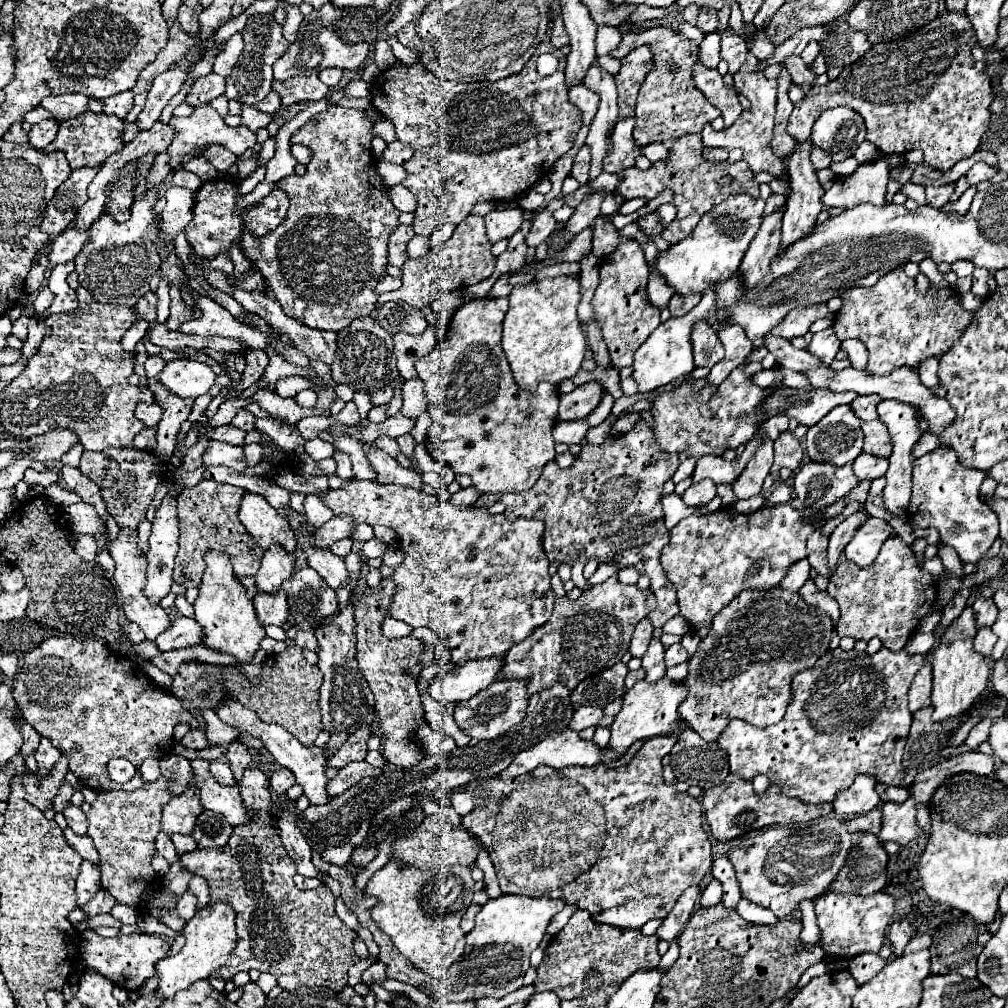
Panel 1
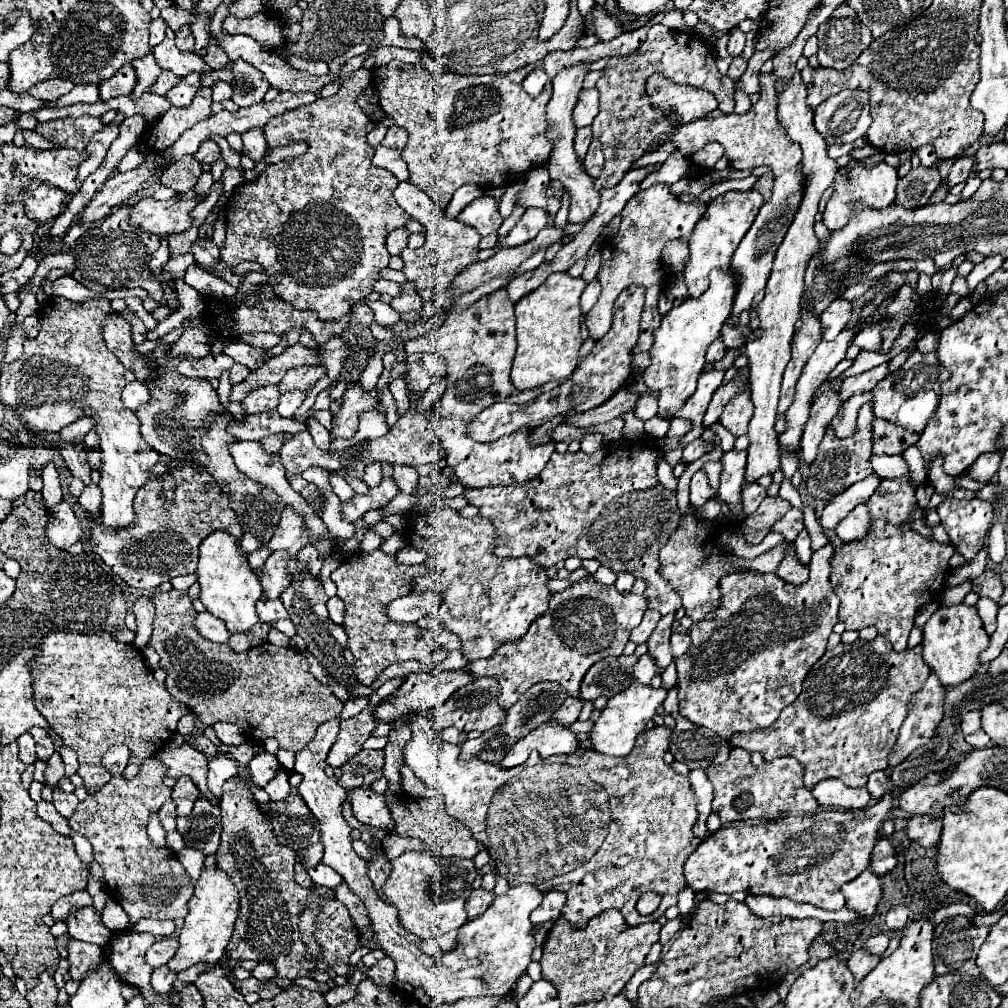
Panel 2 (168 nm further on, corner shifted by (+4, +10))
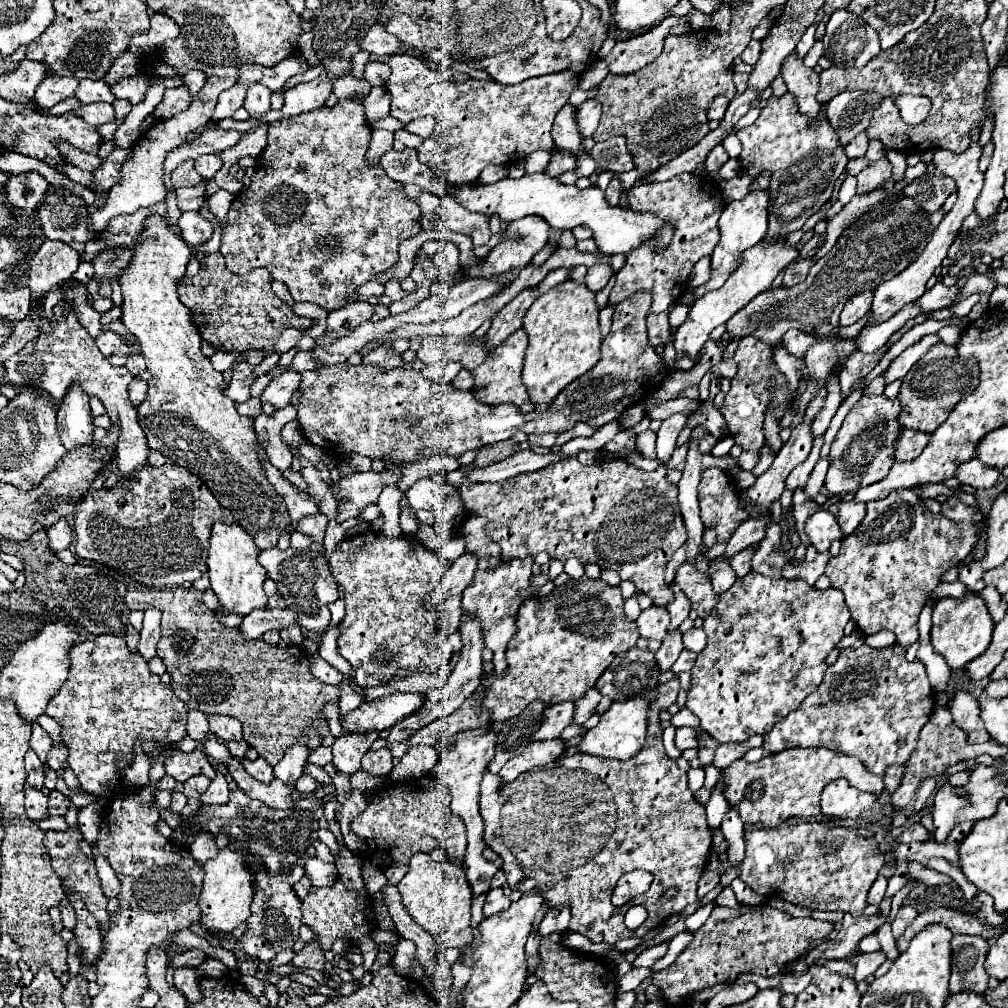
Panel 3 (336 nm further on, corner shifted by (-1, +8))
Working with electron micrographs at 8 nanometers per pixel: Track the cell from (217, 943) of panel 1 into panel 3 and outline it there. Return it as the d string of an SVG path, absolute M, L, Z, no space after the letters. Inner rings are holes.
M227 846L219 850L215 858L207 860L203 868L205 868L205 880L199 898L199 908L201 908L199 922L207 932L231 936L231 932L251 916L249 906L253 898L253 882L251 882L251 870L247 866L247 860L243 854L231 852L231 848Z

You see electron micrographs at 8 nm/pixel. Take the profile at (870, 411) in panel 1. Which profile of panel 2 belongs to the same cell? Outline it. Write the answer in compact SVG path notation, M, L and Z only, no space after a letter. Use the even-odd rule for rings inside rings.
M912 352L910 358L902 364L902 368L898 368L898 372L890 374L886 380L882 380L872 392L874 392L874 414L876 418L882 420L890 420L902 428L906 428L908 432L916 432L922 434L928 420L932 418L938 400L940 400L940 384L942 380L948 380L950 372L946 372L946 368L942 368L942 364L938 364L938 356L936 352Z

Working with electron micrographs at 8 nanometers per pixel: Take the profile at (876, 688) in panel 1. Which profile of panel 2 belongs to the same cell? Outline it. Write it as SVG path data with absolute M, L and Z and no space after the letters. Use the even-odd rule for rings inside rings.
M884 636L872 642L840 642L812 666L798 700L786 706L770 728L736 734L730 744L760 752L766 762L780 756L798 758L806 768L804 784L810 790L826 778L838 778L852 788L866 786L872 772L888 768L888 754L906 720L908 704L928 674L922 646L894 652Z

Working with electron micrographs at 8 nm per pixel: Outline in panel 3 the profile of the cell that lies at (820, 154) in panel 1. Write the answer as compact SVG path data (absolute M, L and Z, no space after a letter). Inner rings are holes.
M861 134L861 136L853 138L853 140L845 146L845 154L847 154L849 158L859 158L859 156L863 156L863 154L865 154L867 144L869 144L867 134Z

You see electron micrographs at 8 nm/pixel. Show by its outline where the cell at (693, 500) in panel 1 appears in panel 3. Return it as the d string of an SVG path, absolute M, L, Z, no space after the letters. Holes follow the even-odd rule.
M707 468L699 484L699 508L705 526L715 528L717 540L727 542L735 526L747 520L747 514L739 508L737 484L719 468Z

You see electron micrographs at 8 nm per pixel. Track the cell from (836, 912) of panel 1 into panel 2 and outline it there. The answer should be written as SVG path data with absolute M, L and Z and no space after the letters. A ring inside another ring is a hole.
M868 868L866 872L862 872L862 876L844 884L842 894L848 898L846 906L854 908L862 918L872 918L882 898L882 888L878 882L880 878Z

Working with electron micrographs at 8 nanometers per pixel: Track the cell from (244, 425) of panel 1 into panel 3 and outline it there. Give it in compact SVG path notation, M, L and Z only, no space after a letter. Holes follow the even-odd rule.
M287 370L283 372L281 376L273 378L269 382L269 386L263 390L263 394L259 396L259 400L265 404L271 404L275 410L279 408L285 408L289 402L291 402L291 394L297 390L299 386L299 372L293 372L293 370Z

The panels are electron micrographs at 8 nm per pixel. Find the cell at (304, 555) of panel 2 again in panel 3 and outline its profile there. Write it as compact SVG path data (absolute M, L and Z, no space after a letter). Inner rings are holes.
M317 512L317 514L313 514L313 516L301 518L297 530L299 530L301 534L311 536L317 544L323 544L323 532L325 532L325 526L327 526L327 516L323 516L321 512Z

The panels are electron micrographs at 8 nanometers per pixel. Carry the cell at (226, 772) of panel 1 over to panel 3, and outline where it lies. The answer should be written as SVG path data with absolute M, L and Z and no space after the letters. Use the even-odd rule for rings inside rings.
M217 772L217 778L209 784L207 792L201 794L201 804L225 804L229 800L229 788L227 788L227 778Z

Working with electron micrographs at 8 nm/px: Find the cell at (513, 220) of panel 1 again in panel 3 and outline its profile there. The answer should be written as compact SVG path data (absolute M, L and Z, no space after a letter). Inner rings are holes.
M423 192L417 198L421 206L421 226L423 230L453 230L471 236L473 246L487 244L491 238L489 216L481 212L469 212L455 196L437 196L433 192Z

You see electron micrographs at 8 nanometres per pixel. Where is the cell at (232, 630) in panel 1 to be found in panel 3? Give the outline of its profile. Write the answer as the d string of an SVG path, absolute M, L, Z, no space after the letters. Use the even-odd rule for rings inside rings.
M215 522L211 532L211 546L207 558L207 576L211 580L211 590L215 592L221 610L233 612L239 616L247 616L253 610L267 608L267 594L263 592L263 582L267 572L257 562L257 546L253 538L239 524L223 524Z

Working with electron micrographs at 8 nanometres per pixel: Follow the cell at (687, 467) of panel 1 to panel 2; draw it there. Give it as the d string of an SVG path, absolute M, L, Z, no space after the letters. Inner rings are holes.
M698 438L698 440L694 440L692 444L688 444L688 446L684 448L682 460L684 460L684 462L694 462L694 460L698 460L702 454L706 454L706 452L710 452L710 444L706 444L702 438Z

